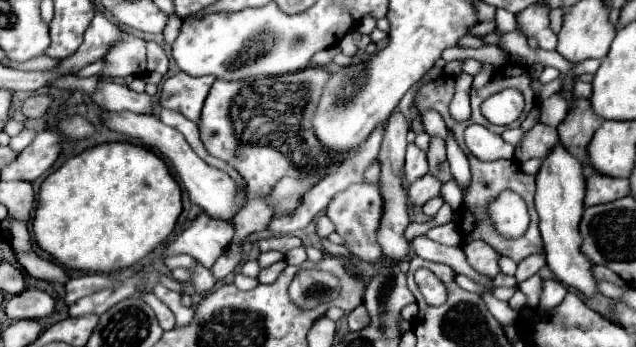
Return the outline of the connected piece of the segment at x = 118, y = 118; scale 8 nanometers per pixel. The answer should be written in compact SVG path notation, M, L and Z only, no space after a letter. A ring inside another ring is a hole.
M104 112L104 124L116 132L128 134L138 138L146 148L154 150L156 154L160 154L162 158L166 158L170 162L170 166L174 168L178 180L182 182L182 186L188 190L190 194L190 202L200 206L210 218L216 220L226 220L230 222L248 202L248 194L246 190L236 184L230 174L226 174L224 170L218 170L214 166L208 166L192 148L190 144L182 138L182 134L178 134L178 130L162 124L156 116L146 116L146 114L134 114L134 112Z

